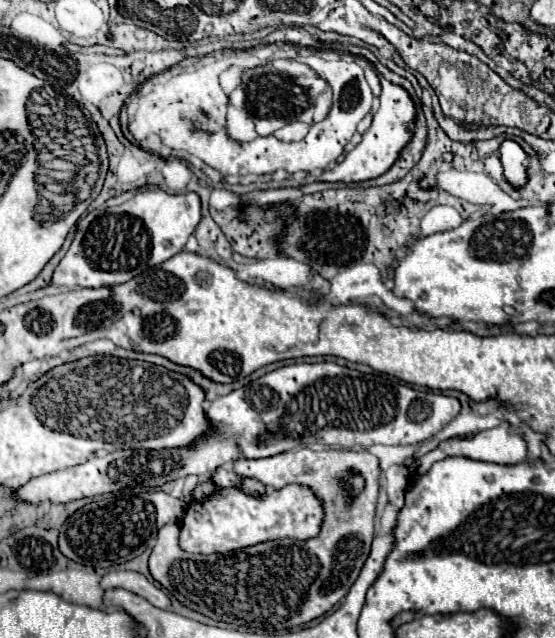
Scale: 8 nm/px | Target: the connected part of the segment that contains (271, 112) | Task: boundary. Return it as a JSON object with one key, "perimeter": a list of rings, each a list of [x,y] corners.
{"perimeter":[[[266,63],[266,65],[258,65],[258,67],[242,71],[242,81],[228,95],[228,103],[232,107],[238,107],[238,109],[242,107],[242,109],[252,111],[256,133],[270,135],[294,119],[304,121],[304,123],[312,123],[310,109],[314,107],[316,97],[324,89],[326,89],[326,81],[316,73],[308,75],[308,77],[292,77],[292,75],[280,71],[274,63]]]}

